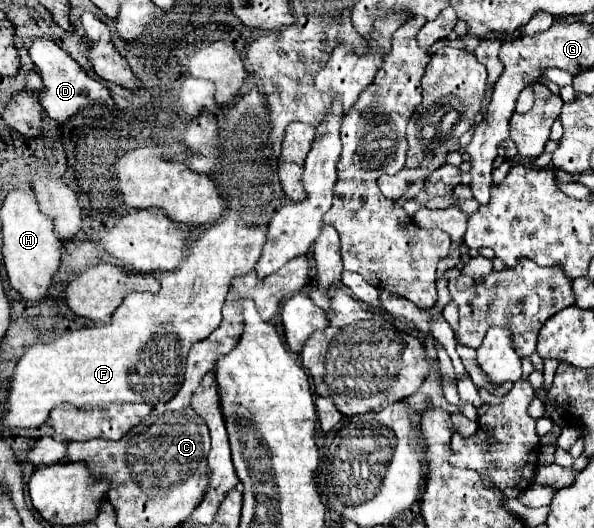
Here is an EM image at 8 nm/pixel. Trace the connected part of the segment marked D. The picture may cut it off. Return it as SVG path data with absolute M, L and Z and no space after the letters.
M34 38L28 44L28 54L32 58L32 62L38 66L40 76L42 76L42 92L36 92L40 106L46 110L46 114L58 122L66 122L68 118L72 118L82 106L96 102L96 104L104 104L110 110L116 108L110 92L94 78L90 78L60 46L56 46L52 40L46 38Z

